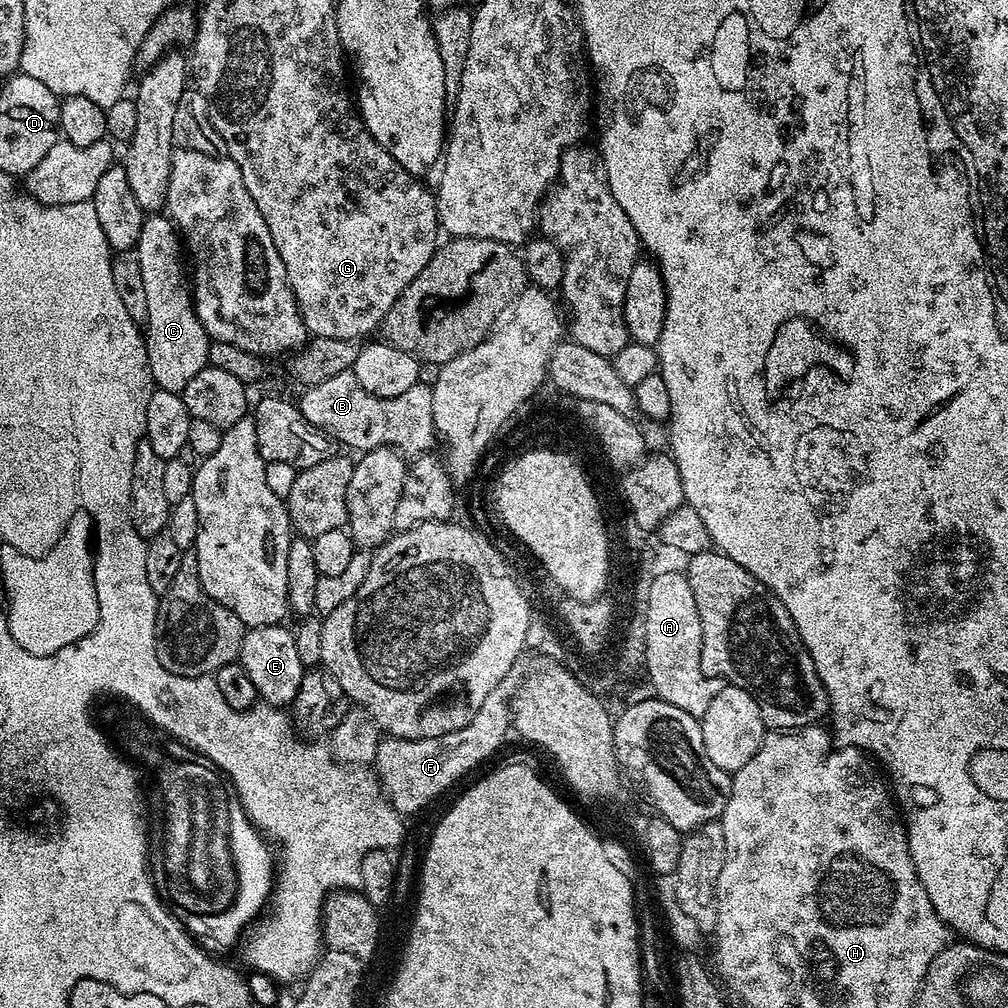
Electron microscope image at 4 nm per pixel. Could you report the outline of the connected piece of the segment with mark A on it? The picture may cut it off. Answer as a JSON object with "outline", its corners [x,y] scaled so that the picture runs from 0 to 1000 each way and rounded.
{"outline":[[[678,566],[675,567],[655,567],[646,572],[642,576],[643,592],[640,601],[640,637],[641,637],[641,653],[639,661],[641,664],[641,674],[647,678],[652,691],[661,696],[665,696],[665,700],[673,700],[673,704],[681,704],[681,708],[695,712],[700,707],[700,702],[704,699],[704,694],[712,688],[716,676],[712,671],[701,671],[696,669],[696,661],[694,660],[694,650],[696,649],[696,617],[692,613],[692,601],[688,601],[688,588],[685,586],[685,577],[682,570]]]}

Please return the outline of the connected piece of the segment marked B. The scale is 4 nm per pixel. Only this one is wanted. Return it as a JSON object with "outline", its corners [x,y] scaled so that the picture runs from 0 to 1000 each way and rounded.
{"outline":[[[346,367],[331,371],[331,375],[323,375],[323,379],[305,382],[299,388],[302,390],[296,396],[296,404],[304,419],[324,431],[334,441],[354,444],[354,449],[372,444],[392,444],[401,450],[421,450],[434,443],[435,434],[428,386],[420,381],[415,379],[391,395],[379,395],[363,388]]]}

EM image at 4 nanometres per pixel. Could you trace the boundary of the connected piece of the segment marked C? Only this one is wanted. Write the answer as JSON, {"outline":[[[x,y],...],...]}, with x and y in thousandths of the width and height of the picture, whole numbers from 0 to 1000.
{"outline":[[[151,212],[144,215],[141,232],[135,239],[133,252],[144,278],[144,293],[146,304],[146,319],[143,325],[143,334],[146,345],[146,355],[151,378],[155,385],[182,390],[185,380],[195,369],[205,364],[206,349],[209,334],[195,315],[193,302],[190,299],[189,285],[185,273],[185,264],[181,262],[183,246],[177,228],[170,217],[163,212]]]}

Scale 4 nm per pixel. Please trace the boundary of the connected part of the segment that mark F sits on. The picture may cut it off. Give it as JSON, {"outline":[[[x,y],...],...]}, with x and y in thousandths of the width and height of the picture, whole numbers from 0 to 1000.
{"outline":[[[503,671],[486,688],[470,712],[458,724],[438,728],[435,732],[422,734],[378,733],[373,744],[371,765],[381,789],[389,795],[394,806],[406,808],[421,802],[432,790],[437,790],[451,774],[456,774],[467,762],[484,754],[496,742],[496,737],[506,730],[506,695],[512,688],[514,675]]]}

